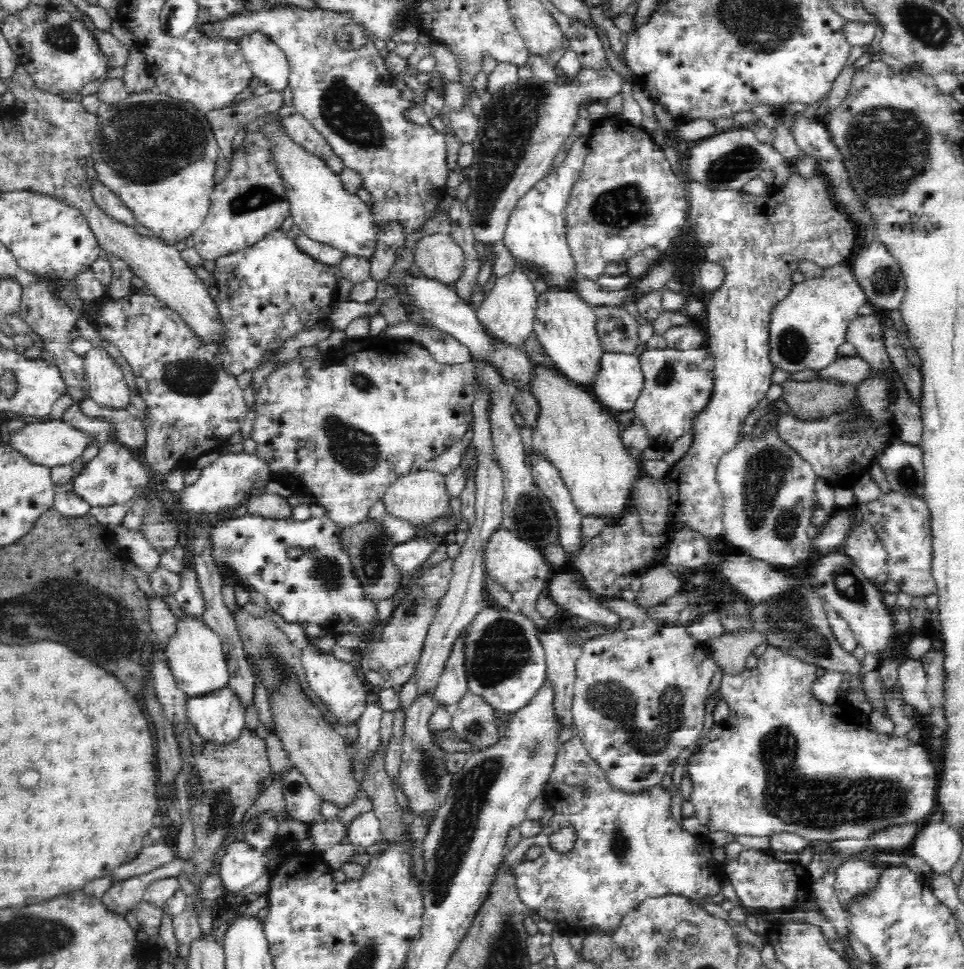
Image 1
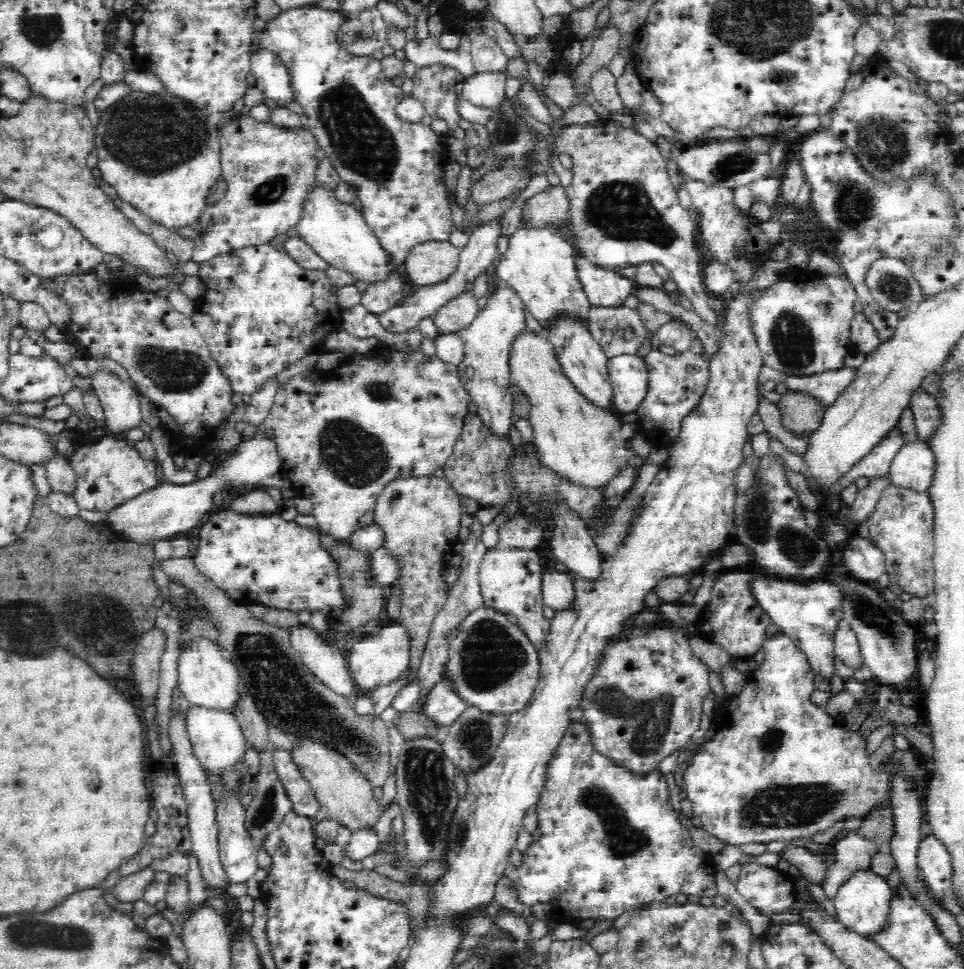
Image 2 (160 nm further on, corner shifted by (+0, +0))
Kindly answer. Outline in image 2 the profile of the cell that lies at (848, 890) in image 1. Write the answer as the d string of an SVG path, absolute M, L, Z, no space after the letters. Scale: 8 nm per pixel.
M872 868L856 869L842 882L840 888L837 888L833 901L838 921L848 930L867 938L870 933L877 931L885 923L889 911L890 895L891 888L884 876L875 874Z

